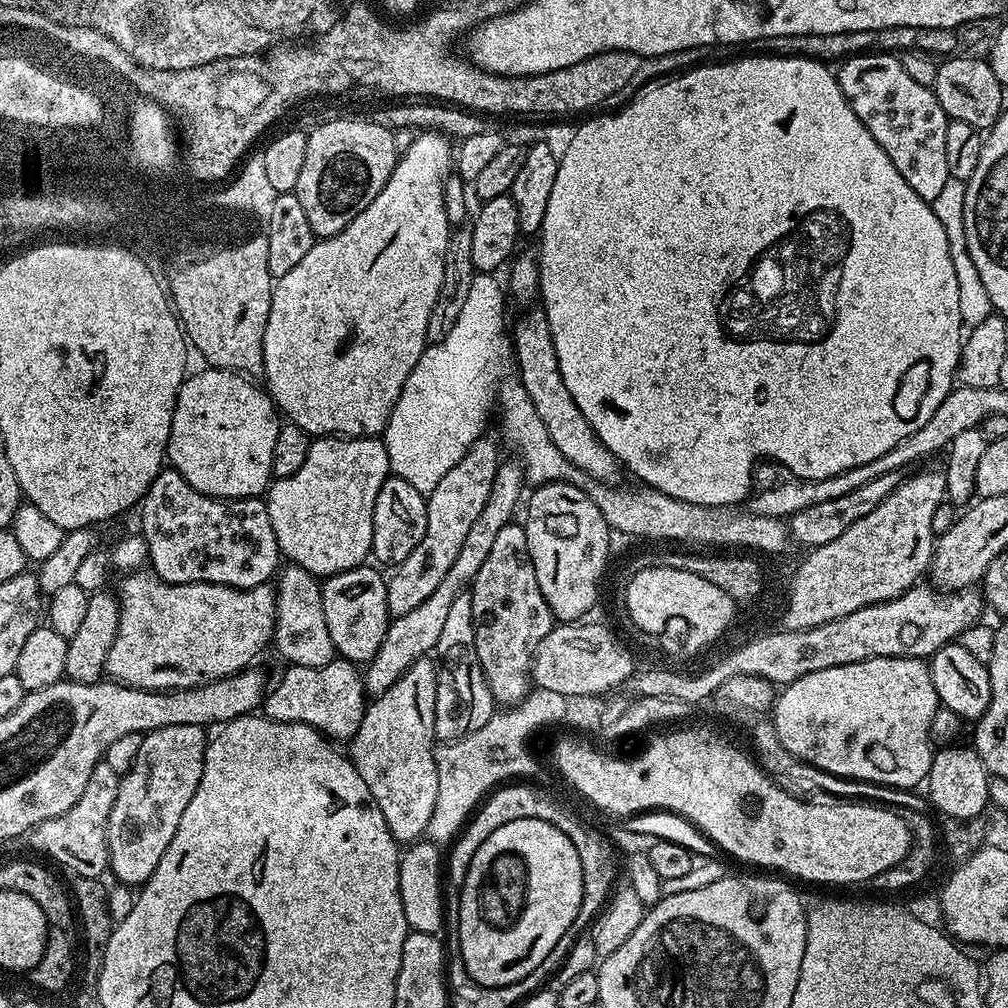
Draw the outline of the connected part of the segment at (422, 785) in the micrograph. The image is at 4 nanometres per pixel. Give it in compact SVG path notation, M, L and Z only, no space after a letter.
M435 659L414 662L390 690L365 707L362 726L358 726L350 741L352 764L362 774L362 782L366 782L378 810L382 810L390 834L404 846L425 835L438 797L438 766L435 765L438 744L434 730L437 675Z

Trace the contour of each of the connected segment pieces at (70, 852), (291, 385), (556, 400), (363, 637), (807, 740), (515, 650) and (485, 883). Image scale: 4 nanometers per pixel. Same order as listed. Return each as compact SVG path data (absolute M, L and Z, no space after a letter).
M100 761L96 764L95 770L91 772L90 776L90 782L86 784L86 789L83 790L82 797L80 797L79 801L74 804L66 812L64 815L60 815L58 818L52 818L47 819L46 822L40 823L36 825L36 827L33 829L33 832L31 833L30 838L34 840L37 848L44 854L50 856L52 859L56 860L58 863L62 864L64 867L70 869L71 873L74 873L77 876L84 876L84 877L90 877L92 879L97 879L98 877L102 876L102 872L106 872L108 868L108 858L109 858L109 852L108 852L108 822L109 822L109 816L110 816L110 810L113 809L114 806L114 799L117 797L118 794L118 786L120 785L120 774L112 767L110 767L109 763L106 763L104 761Z
M421 131L416 137L418 137L417 140L405 152L403 149L386 186L382 186L378 198L374 198L374 202L370 202L370 206L366 206L366 210L362 210L362 214L358 214L358 218L350 221L341 232L327 238L317 239L310 254L306 254L306 258L302 258L302 262L298 262L298 266L294 266L294 270L290 270L290 274L275 281L272 289L270 318L266 322L266 334L264 335L262 376L263 379L268 379L266 391L272 397L272 402L277 409L291 423L306 430L313 438L321 436L379 437L383 433L384 427L388 425L390 414L402 394L402 386L406 386L406 378L410 378L410 370L414 370L418 358L428 344L426 322L430 322L434 302L438 302L438 294L444 281L444 255L448 249L450 235L450 225L444 205L444 181L448 179L450 169L454 164L454 148L449 137L438 131Z
M539 311L528 312L511 333L514 349L514 364L518 369L520 384L526 390L534 410L538 410L538 418L542 418L542 426L558 450L575 468L580 468L588 477L601 482L615 481L615 476L622 472L622 465L610 450L594 434L590 422L586 422L582 410L570 398L570 390L566 390L566 382L562 382L562 370L558 370L558 354L554 350L554 338L550 334L550 322Z
M361 566L327 577L320 589L322 610L326 614L326 630L334 642L337 657L352 661L357 666L367 665L378 654L390 623L388 615L388 582L379 567Z
M870 657L867 660L858 661L856 664L852 665L834 666L832 669L817 670L814 673L806 674L804 677L798 678L792 684L783 685L783 687L779 689L775 705L771 709L770 719L772 725L774 726L774 730L778 734L778 738L782 742L782 746L786 746L786 750L790 750L790 754L794 754L795 756L797 756L798 759L804 760L806 761L806 763L812 764L816 768L826 770L827 772L829 772L830 774L834 774L835 776L846 776L850 780L866 780L874 784L888 784L892 788L906 788L912 790L915 789L917 786L923 785L928 778L928 771L930 770L930 766L932 765L932 757L934 755L934 745L932 739L928 736L930 734L930 718L934 718L934 714L939 707L941 707L941 702L938 698L938 694L934 690L934 678L932 677L932 669L927 663L925 663L923 659L920 659L918 657Z
M511 522L502 527L502 531L496 535L494 546L485 564L482 565L482 570L478 570L478 574L471 582L470 591L474 606L476 657L486 674L486 682L492 687L492 699L500 706L516 705L530 691L532 653L536 651L538 642L542 642L542 638L546 638L546 634L550 634L550 630L554 627L552 611L546 598L542 598L542 590L534 574L523 523Z
M518 818L514 822L506 822L506 826L498 826L498 830L494 830L494 834L490 834L490 838L486 838L486 842L482 842L482 846L478 846L478 854L474 854L466 878L463 884L459 885L463 913L462 922L458 926L458 938L463 943L462 962L465 963L470 978L476 984L487 988L497 988L498 986L510 986L514 982L526 978L526 974L530 974L530 970L542 966L546 954L550 954L550 950L554 950L558 938L568 935L568 927L570 922L574 922L574 918L572 908L560 908L560 833L562 830L558 830L558 826L554 826L550 822L542 822L538 818Z

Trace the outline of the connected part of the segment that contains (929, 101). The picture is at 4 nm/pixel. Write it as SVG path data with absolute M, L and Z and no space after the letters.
M857 54L847 57L839 65L836 72L836 80L840 84L842 94L846 94L846 102L850 102L850 110L858 114L862 126L874 134L874 142L886 150L886 158L894 162L894 167L898 169L898 174L914 186L914 190L924 200L931 202L938 198L942 186L950 178L948 167L946 166L946 126L948 125L948 115L942 110L938 102L935 91L926 86L921 86L902 70L902 62L892 54Z

